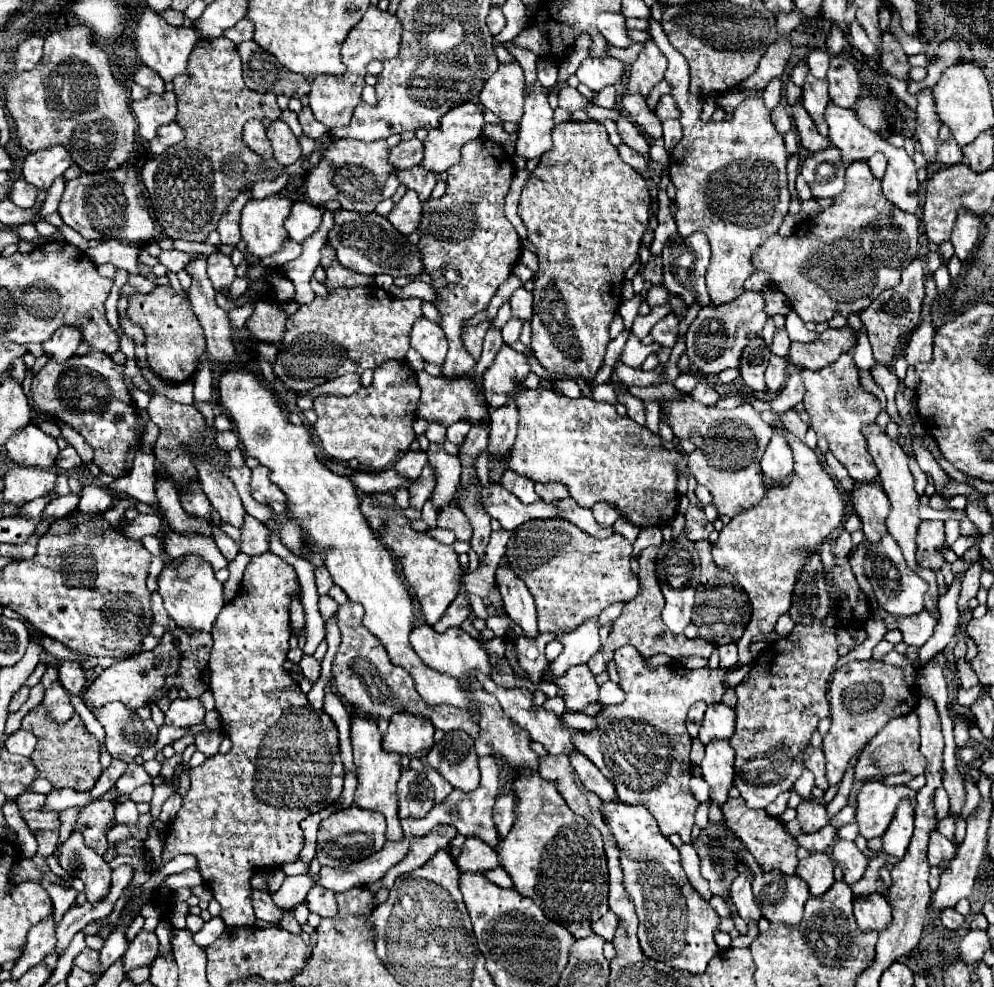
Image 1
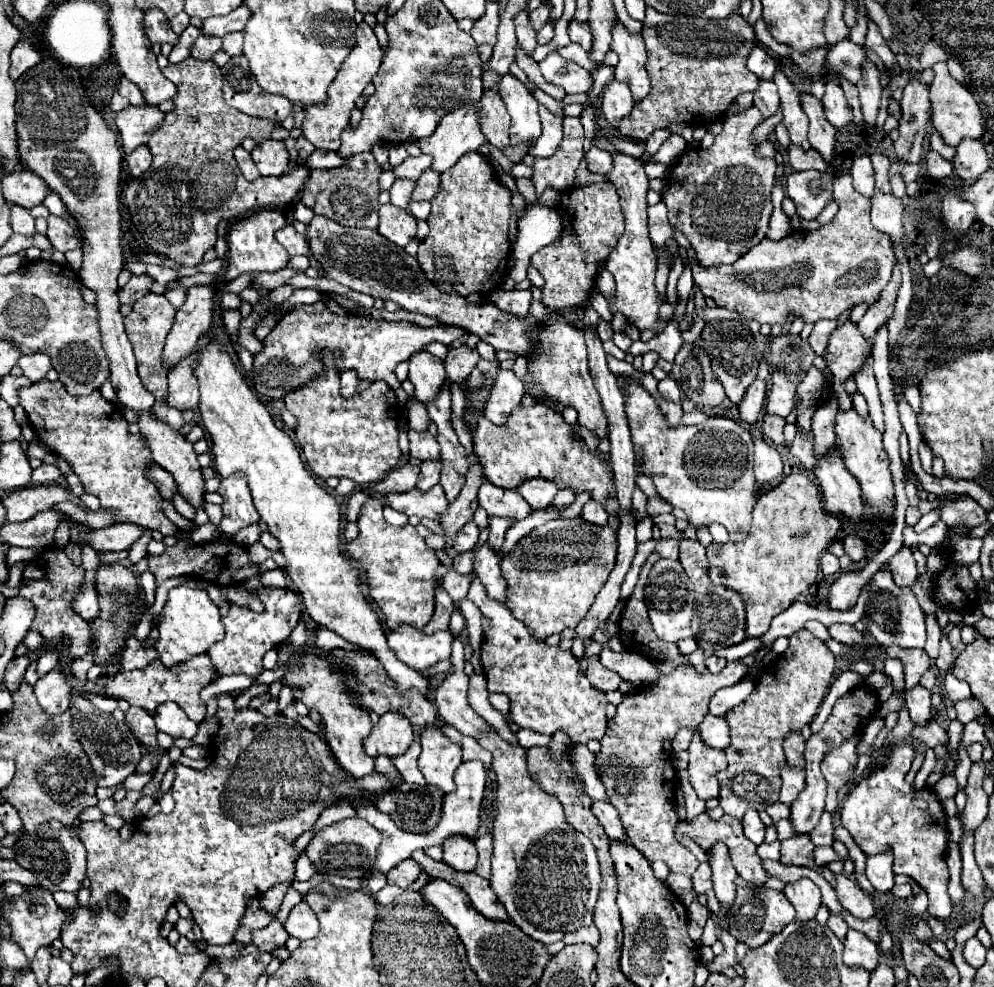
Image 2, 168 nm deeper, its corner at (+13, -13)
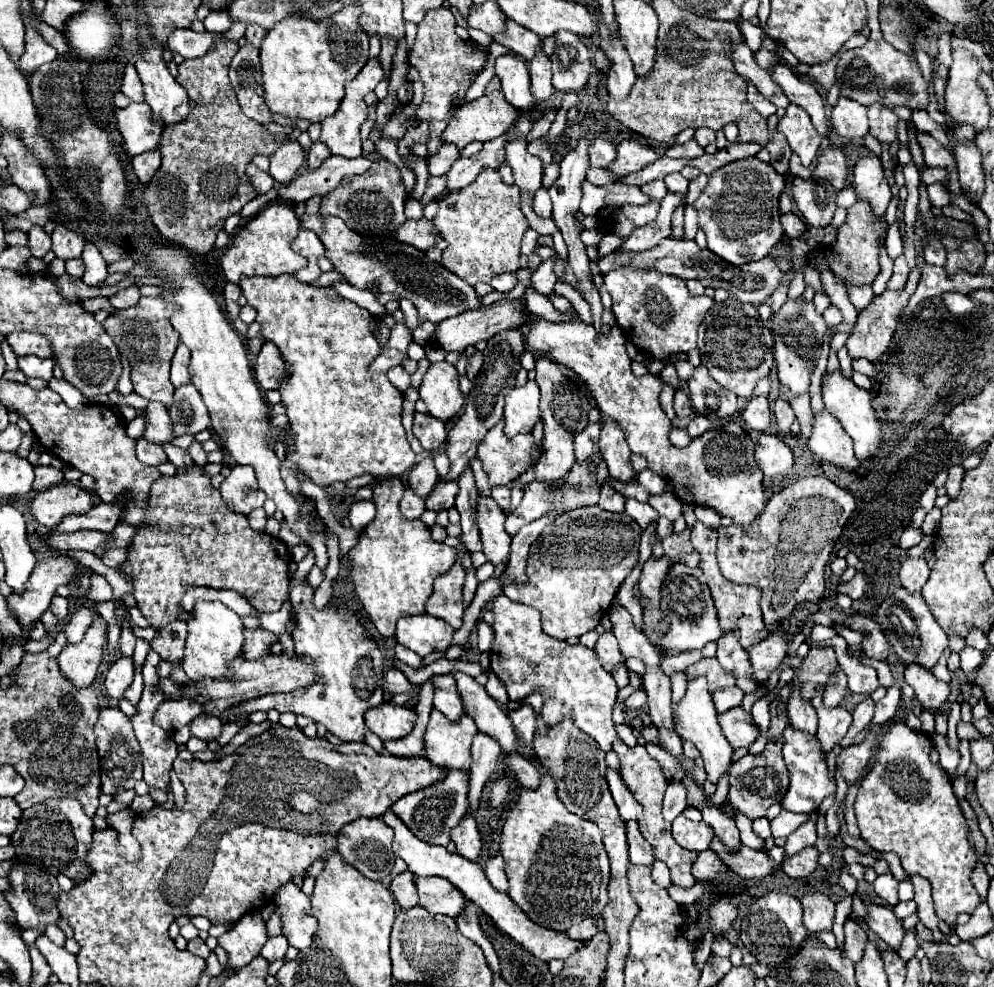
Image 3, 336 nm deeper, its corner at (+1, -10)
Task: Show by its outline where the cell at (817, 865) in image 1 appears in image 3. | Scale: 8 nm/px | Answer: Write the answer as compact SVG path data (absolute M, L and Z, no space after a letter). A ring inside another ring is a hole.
M820 892L804 894L802 906L804 906L804 926L810 936L824 932L824 930L832 930L834 902L828 896Z

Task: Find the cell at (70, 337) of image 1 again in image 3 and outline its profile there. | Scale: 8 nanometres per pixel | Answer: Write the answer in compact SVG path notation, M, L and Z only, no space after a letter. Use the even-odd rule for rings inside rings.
M22 356L22 358L18 358L18 370L22 370L30 378L50 380L52 366L54 366L54 360L50 360L50 358L44 358L44 360L36 358L36 356Z

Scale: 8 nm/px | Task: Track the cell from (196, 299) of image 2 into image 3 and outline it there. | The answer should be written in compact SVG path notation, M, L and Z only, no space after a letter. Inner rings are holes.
M178 344L178 350L172 358L172 372L170 372L170 380L172 380L174 388L180 388L190 382L188 362L190 362L190 350L184 344Z

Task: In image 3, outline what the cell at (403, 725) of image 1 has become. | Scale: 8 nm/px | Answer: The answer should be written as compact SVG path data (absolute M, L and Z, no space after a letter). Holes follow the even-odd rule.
M384 702L380 704L380 708L368 712L368 716L364 716L364 722L382 740L396 740L412 732L416 722L416 712L404 706Z

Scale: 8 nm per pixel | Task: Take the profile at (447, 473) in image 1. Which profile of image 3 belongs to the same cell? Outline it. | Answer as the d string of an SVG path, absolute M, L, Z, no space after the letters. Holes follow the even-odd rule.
M414 414L414 436L420 440L426 452L440 450L446 442L446 426L440 420L434 420L428 414Z

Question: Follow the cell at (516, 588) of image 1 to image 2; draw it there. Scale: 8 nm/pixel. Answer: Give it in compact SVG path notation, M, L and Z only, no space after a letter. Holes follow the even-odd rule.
M482 545L474 555L474 571L480 577L482 585L488 591L488 597L498 603L506 603L508 587L504 583L504 577L500 573L500 557L488 547Z

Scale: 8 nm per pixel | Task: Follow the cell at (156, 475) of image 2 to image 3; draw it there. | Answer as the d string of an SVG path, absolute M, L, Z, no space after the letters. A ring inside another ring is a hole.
M140 436L136 440L136 456L146 466L158 466L158 464L168 460L162 446L160 444L148 444L148 440L144 440L144 436Z

